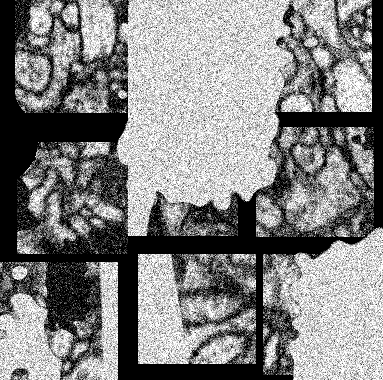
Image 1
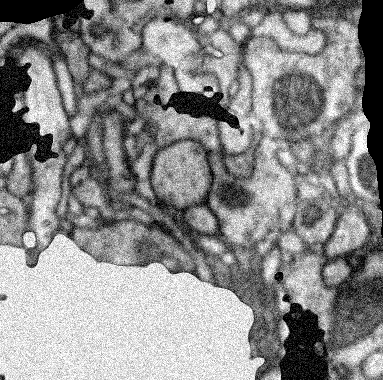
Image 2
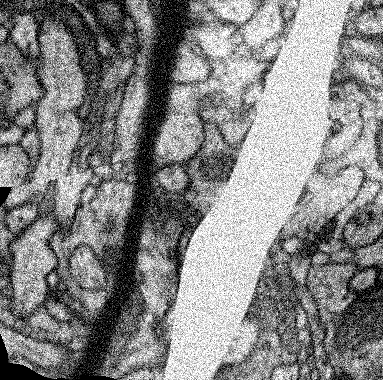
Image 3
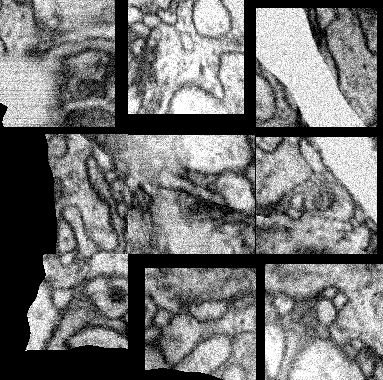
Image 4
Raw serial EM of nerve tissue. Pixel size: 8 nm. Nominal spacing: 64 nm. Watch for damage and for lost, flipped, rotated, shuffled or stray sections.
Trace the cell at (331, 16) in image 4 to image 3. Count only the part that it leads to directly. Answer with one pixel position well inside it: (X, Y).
(216, 40)

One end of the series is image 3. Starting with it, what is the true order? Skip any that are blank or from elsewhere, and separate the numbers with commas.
3, 2, 1, 4

